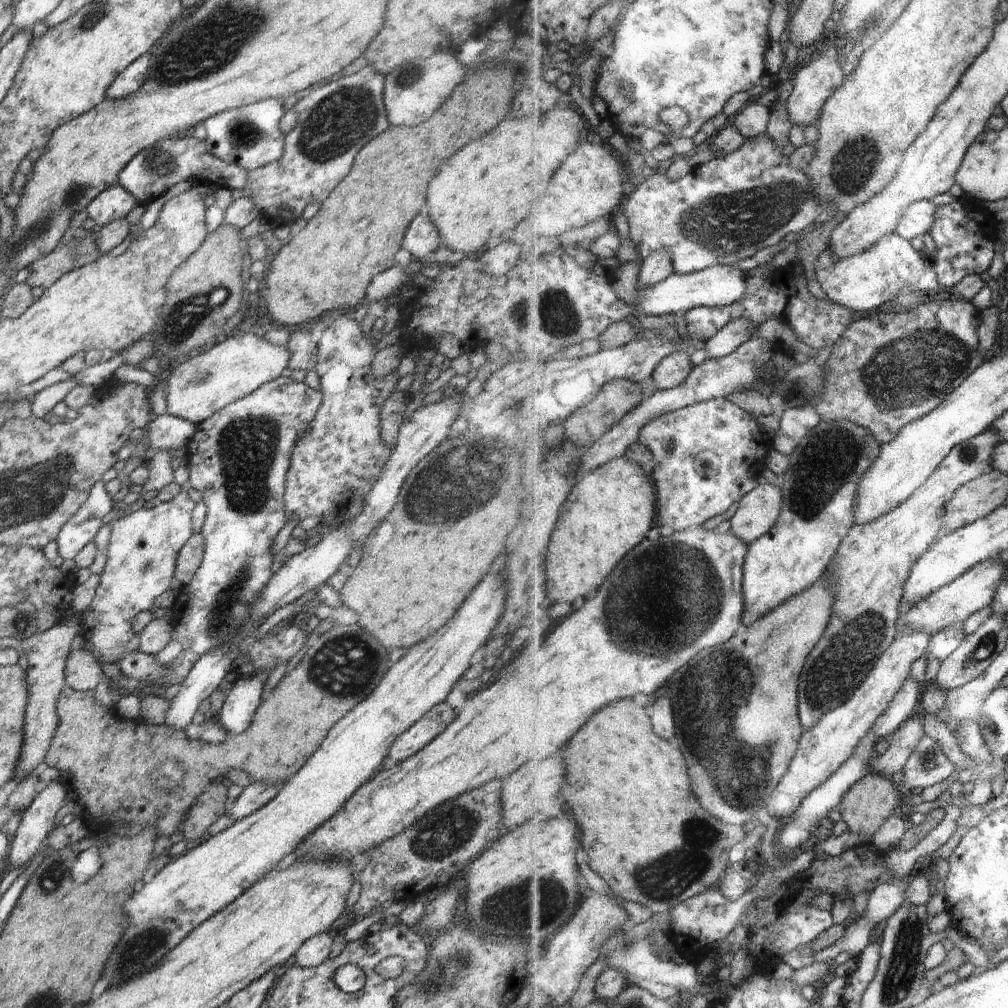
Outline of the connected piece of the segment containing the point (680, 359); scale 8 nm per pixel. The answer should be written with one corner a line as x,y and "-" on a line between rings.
676,351
656,368
652,378
660,391
680,387
686,382
694,370
690,355
691,352

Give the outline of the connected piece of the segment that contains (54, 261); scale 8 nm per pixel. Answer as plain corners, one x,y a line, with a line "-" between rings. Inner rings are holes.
69,227
53,252
42,256
28,266
28,287
48,289
64,274
85,265
97,262
100,253
96,238
90,230

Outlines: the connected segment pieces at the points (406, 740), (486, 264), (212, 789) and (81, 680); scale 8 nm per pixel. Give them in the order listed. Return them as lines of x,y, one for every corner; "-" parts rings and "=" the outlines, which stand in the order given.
447,704
434,706
421,720
418,720
407,732
396,738
389,749
390,758
401,762
417,754
434,738
437,738
455,720
457,714
=
507,238
496,241
486,250
476,259
480,262
482,271
494,277
512,270
520,258
520,246
=
227,783
210,784
189,809
184,822
184,838
190,845
202,837
207,829
227,812
227,790
=
83,648
72,649
66,662
66,685
76,691
92,691
104,680
100,663

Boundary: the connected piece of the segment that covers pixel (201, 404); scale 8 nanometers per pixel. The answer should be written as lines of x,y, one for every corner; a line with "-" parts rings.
253,333
244,336
222,337
207,352
194,356
182,364
174,364
168,373
166,396
168,415
179,417
198,425
207,420
214,412
221,410
233,401
249,396
265,383
277,380
282,371
289,366
290,352
283,345
274,345
270,338
260,338

